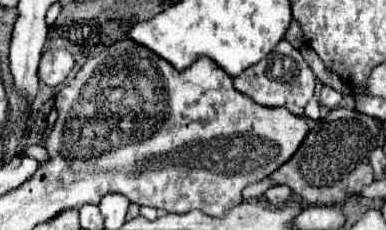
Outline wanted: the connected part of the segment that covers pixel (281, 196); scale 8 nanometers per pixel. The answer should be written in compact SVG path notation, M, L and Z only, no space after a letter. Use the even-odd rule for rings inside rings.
M275 185L273 189L267 189L267 191L265 191L265 197L267 197L267 201L269 201L273 207L281 207L289 200L291 193L289 187L285 185Z

